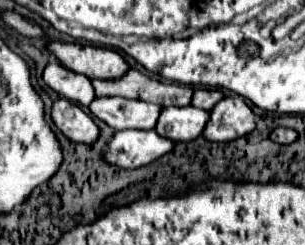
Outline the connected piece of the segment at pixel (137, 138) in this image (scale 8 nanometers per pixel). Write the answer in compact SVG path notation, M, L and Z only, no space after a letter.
M125 129L117 131L105 145L103 161L121 169L143 167L173 149L173 141L159 137L155 131Z

